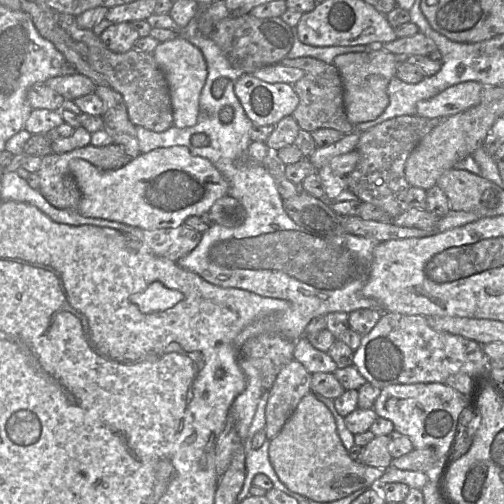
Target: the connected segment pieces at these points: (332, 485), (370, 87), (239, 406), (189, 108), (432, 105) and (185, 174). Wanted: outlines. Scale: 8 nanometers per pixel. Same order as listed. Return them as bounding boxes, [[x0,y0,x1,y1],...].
[[269,392,385,502],[333,46,401,125],[230,357,264,441],[153,37,207,128],[416,81,484,118],[69,146,229,230]]

